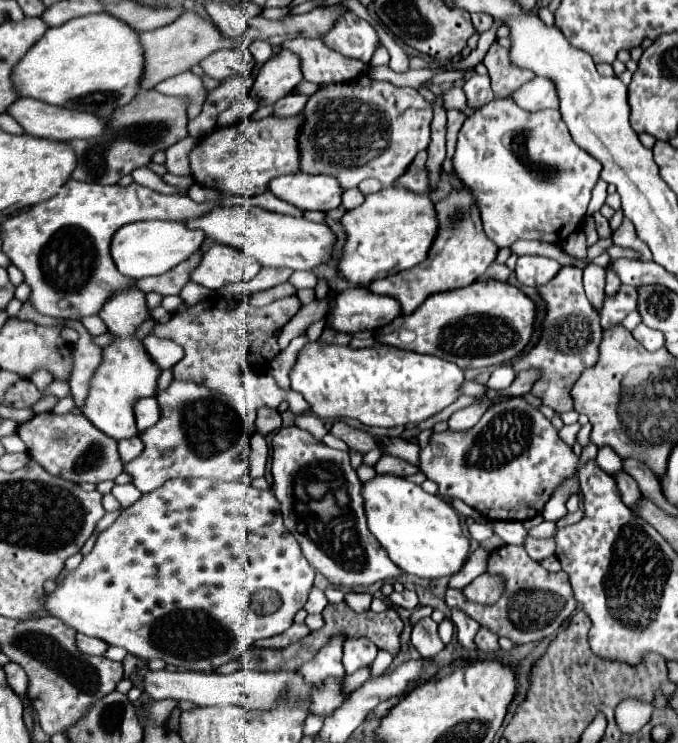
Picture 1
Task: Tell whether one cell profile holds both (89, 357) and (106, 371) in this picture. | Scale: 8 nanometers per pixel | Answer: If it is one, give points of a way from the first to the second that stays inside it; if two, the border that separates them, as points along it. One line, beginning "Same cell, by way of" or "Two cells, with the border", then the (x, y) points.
Two cells, with the border (79, 407), (81, 407), (84, 404), (84, 399), (87, 399), (88, 387), (92, 375), (95, 373), (96, 367), (100, 364), (102, 349)

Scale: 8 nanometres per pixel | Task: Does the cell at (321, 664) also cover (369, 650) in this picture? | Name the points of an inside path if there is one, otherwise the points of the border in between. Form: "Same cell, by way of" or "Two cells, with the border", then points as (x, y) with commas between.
Two cells, with the border (346, 639), (342, 651), (342, 663), (346, 675)

